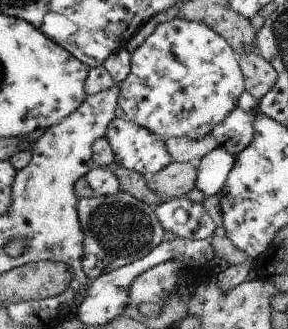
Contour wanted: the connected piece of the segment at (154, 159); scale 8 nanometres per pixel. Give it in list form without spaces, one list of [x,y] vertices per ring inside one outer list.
[[[128,119],[112,121],[105,137],[116,163],[143,176],[153,176],[172,163],[166,139]]]

